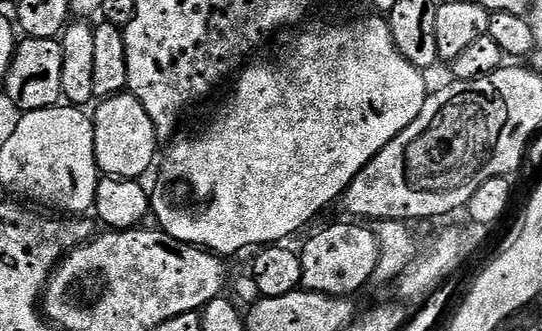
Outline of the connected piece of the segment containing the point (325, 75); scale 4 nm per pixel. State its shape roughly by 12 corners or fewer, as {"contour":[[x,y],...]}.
{"contour":[[384,17],[296,31],[164,151],[156,225],[284,243],[423,112]]}

